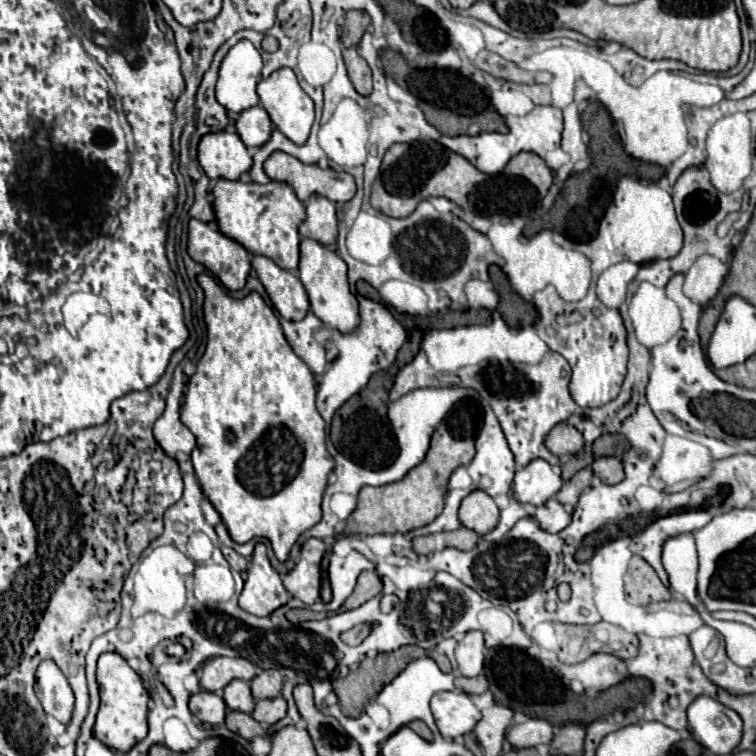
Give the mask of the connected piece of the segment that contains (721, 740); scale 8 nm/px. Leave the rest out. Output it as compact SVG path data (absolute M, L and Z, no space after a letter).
M698 696L688 706L692 736L712 754L730 754L742 738L742 718L710 696Z

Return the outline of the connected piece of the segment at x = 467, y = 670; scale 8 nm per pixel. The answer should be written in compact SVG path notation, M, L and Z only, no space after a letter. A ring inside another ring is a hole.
M468 632L456 646L456 662L462 676L478 676L484 666L484 638L482 632Z

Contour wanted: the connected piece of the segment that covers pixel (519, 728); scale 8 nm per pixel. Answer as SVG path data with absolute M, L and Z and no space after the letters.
M528 718L526 722L512 726L506 734L512 748L532 748L538 744L548 744L552 736L552 724L542 718Z

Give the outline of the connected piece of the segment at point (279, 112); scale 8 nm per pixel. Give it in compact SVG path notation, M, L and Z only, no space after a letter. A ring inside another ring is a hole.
M280 68L274 74L270 74L268 78L260 80L256 86L256 92L260 96L260 106L268 112L272 124L284 134L288 136L294 144L304 144L308 140L312 122L314 122L314 102L312 98L300 88L296 74L290 68Z

